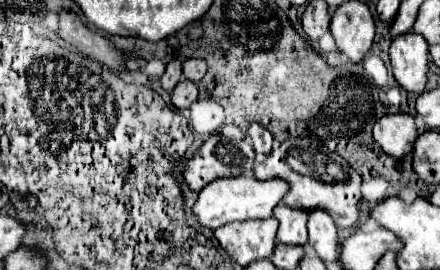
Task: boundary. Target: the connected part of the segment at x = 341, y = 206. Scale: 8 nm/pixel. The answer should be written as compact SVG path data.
M296 137L296 139L286 139L280 145L276 145L266 157L266 161L254 165L254 177L260 181L266 179L284 179L290 189L286 197L282 199L284 205L288 207L298 207L298 209L324 209L336 223L336 227L352 227L358 217L360 217L360 183L362 177L350 167L346 159L342 159L338 153L326 149L326 147L316 147L308 137Z

